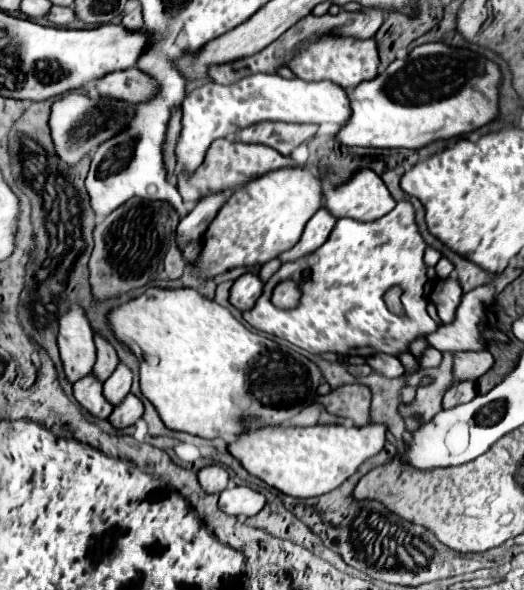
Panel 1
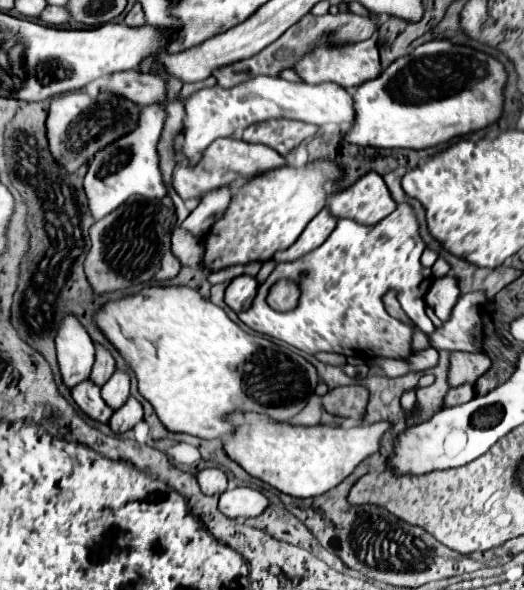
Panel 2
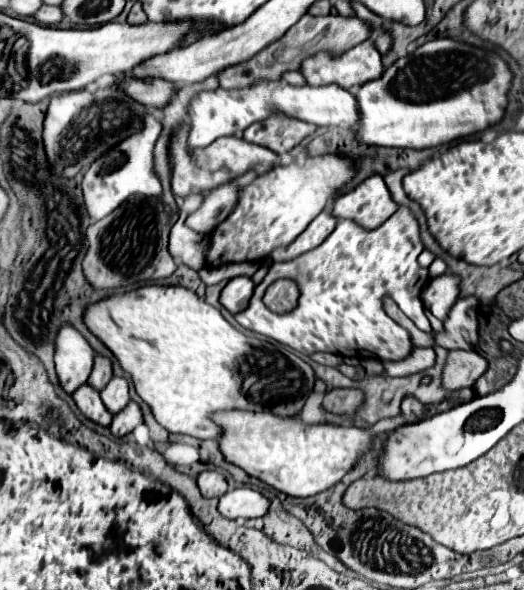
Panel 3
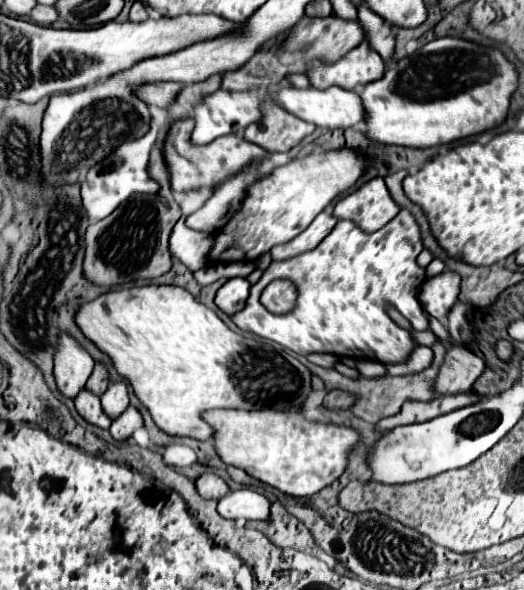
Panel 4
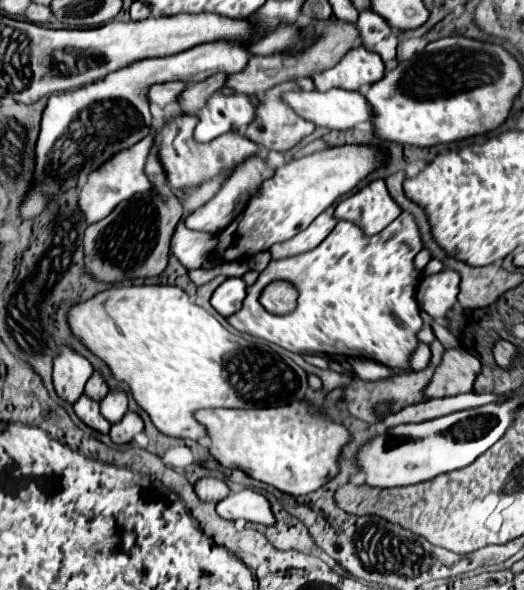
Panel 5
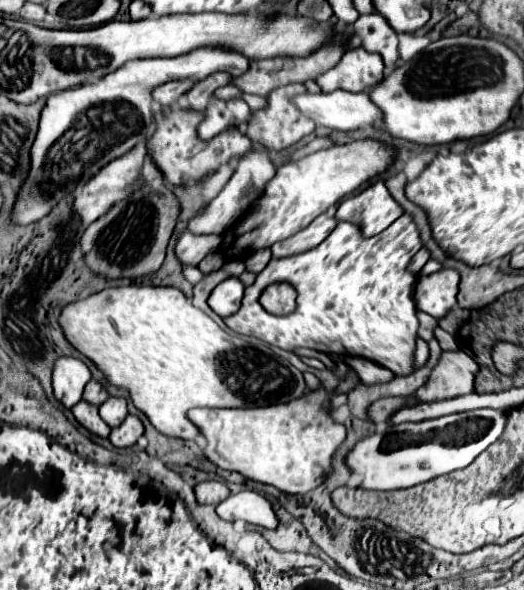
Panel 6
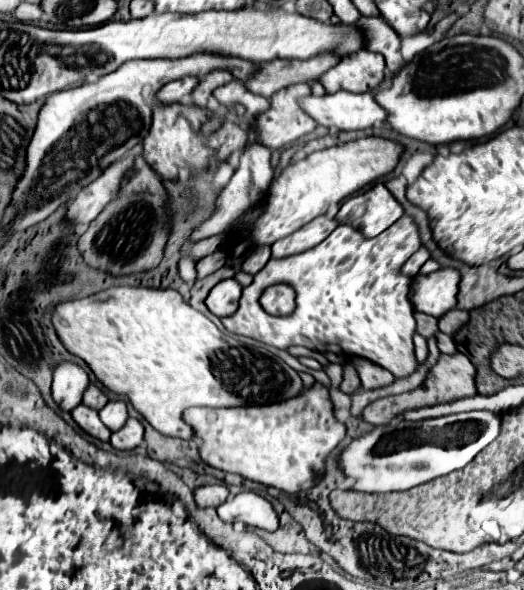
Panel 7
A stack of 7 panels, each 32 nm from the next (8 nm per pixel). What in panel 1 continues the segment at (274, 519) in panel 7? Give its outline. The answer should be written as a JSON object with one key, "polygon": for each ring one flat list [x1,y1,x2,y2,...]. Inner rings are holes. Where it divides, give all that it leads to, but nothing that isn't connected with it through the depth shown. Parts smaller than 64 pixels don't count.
{"polygon":[[246,486,226,488,220,494,220,510,228,516,256,516,266,504,266,498]]}

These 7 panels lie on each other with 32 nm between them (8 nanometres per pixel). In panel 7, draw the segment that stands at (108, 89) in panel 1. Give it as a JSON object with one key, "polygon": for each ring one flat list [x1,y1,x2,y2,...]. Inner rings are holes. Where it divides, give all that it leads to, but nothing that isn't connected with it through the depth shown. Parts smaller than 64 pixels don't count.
{"polygon":[[186,76,184,80,174,80,168,82,160,92,158,92,158,100,172,104,172,102,180,102,188,96,188,92,192,92,192,88,196,88,200,80,196,80,196,76]]}

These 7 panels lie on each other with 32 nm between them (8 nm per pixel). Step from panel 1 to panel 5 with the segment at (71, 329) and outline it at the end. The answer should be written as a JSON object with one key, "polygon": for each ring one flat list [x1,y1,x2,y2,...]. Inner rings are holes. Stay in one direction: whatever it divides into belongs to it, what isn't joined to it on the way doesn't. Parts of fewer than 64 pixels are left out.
{"polygon":[[64,348,56,356,54,390,62,400,74,404,82,396,84,384,88,382,90,376,92,376,92,364,84,356,78,356,76,352,68,348]]}

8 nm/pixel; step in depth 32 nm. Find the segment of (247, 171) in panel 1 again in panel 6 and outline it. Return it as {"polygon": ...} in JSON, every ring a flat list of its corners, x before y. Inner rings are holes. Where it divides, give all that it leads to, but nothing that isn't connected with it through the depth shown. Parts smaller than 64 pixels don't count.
{"polygon":[[178,108,178,110,170,110,170,112,158,112,154,116,154,120,156,120,156,130,148,138,148,156,156,160,156,166,164,174,164,180,172,186,182,184,184,180,200,180,202,176,216,172,218,166,230,162,232,156,242,156,248,150,252,150,252,142,238,128,228,128,228,132,220,132,220,136,216,136,216,140,196,140,196,124,200,124,200,112,188,112,184,108]]}

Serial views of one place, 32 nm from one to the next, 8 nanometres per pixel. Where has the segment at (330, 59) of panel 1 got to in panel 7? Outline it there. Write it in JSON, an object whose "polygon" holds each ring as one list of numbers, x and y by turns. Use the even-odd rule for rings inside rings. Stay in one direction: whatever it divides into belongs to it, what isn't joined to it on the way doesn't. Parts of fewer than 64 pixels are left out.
{"polygon":[[360,50,352,56,344,56,334,68,320,76,326,90,374,90,384,78,386,62,380,54]]}

